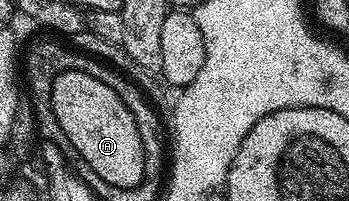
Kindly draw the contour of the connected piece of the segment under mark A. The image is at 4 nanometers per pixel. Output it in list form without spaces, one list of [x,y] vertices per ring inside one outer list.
[[[68,69],[54,80],[52,111],[66,132],[66,140],[80,150],[88,163],[96,166],[104,180],[134,180],[136,178],[136,150],[134,128],[128,128],[129,108],[109,85],[84,71]]]

